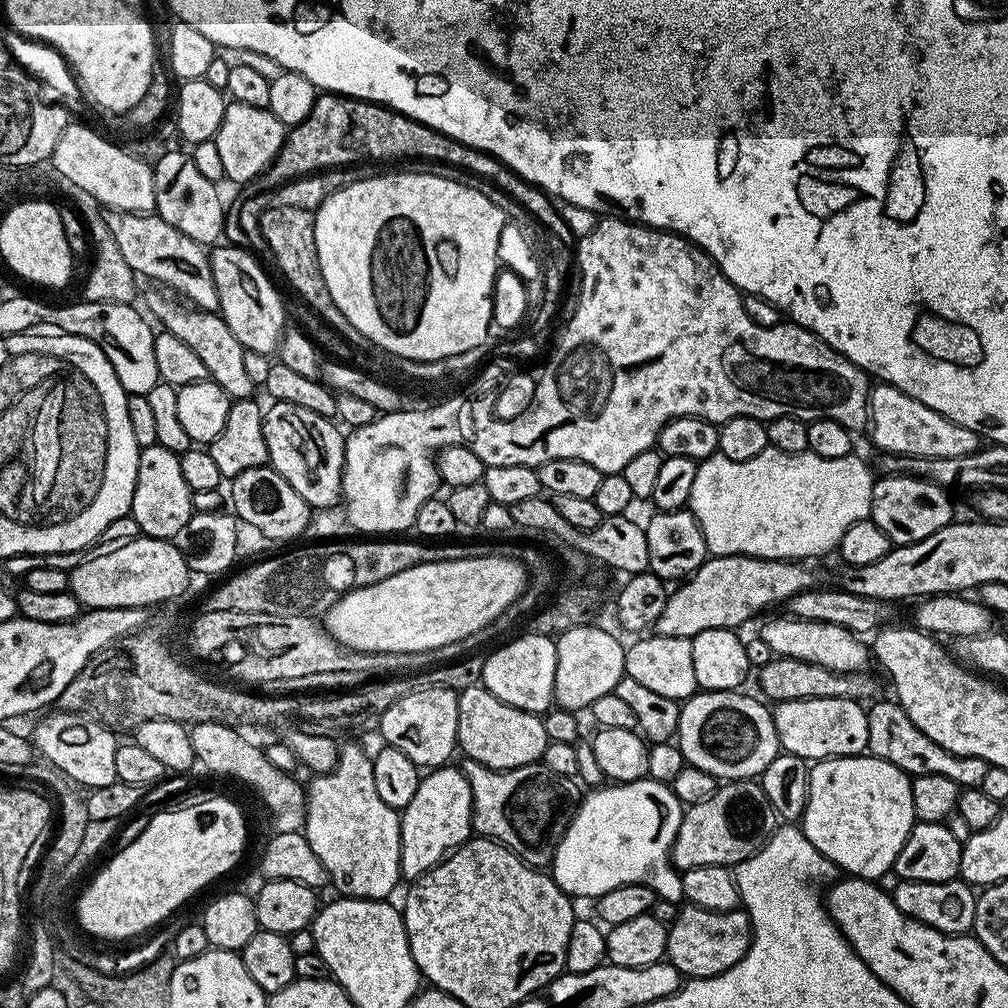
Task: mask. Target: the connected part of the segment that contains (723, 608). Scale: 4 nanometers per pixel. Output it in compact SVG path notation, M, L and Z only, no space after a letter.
M712 556L705 559L704 565L697 572L693 572L669 591L668 601L654 625L655 635L691 638L702 634L702 630L739 629L739 624L758 615L763 608L768 608L771 604L783 605L794 594L802 594L817 587L816 572L806 565L807 563L794 560L761 560L758 556Z

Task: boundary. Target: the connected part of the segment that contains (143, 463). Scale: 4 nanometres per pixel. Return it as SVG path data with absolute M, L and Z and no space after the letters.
M160 444L140 449L138 474L134 486L134 498L130 515L136 519L141 533L156 540L172 540L179 537L180 531L192 517L192 494L182 476L180 456L166 450Z

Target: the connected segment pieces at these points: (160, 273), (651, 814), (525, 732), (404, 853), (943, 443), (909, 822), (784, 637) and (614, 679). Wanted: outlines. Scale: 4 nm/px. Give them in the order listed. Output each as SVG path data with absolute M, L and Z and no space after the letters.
M112 214L107 217L107 222L118 242L118 250L122 250L122 258L126 258L126 266L130 266L133 272L145 272L150 279L165 284L160 285L165 289L181 292L176 294L199 311L215 312L219 309L212 262L205 245L194 242L194 238L186 238L182 230L174 230L170 222L155 214Z
M645 778L629 784L613 783L611 786L596 786L592 792L581 799L572 814L568 828L556 844L556 855L550 865L550 875L563 892L569 897L591 896L597 898L615 887L627 884L647 883L657 897L679 905L682 900L680 880L681 873L670 863L672 844L676 841L682 805L667 784Z
M482 686L459 693L456 743L467 759L477 760L488 768L517 768L537 763L548 742L543 719L537 713L510 706Z
M445 766L431 769L421 775L418 791L410 806L400 812L400 874L405 881L411 882L426 874L435 864L440 864L449 852L456 851L473 835L472 827L472 791L468 780L459 767Z
M880 382L871 389L868 415L872 440L880 447L881 453L893 452L896 456L918 458L962 458L962 454L974 454L982 446L980 433L958 426L950 418L938 414L938 410L930 410L930 406L910 398L910 394L892 384Z
M861 754L859 756L834 756L831 760L817 760L811 765L808 774L808 801L806 802L806 810L802 817L802 827L806 838L810 838L810 842L814 842L814 846L822 853L830 863L836 865L841 873L847 874L852 878L861 880L879 881L882 874L893 871L898 854L902 850L902 846L906 842L906 838L912 833L913 824L917 823L914 814L914 794L912 793L912 777L907 772L898 770L898 766L894 766L885 760L879 760L871 754Z
M783 618L784 620L768 620L764 625L760 628L760 636L764 639L763 647L767 649L769 653L772 651L772 654L776 656L789 656L790 658L796 658L798 660L805 660L810 664L817 664L818 666L825 668L826 670L830 670L831 672L859 672L861 669L865 667L864 665L864 652L866 656L866 648L860 645L861 637L857 635L855 632L851 632L850 630L846 630L842 626L830 626L826 622L810 622L809 620L797 620L795 618Z
M592 622L576 624L570 630L559 633L555 637L556 641L556 669L552 679L552 695L555 703L561 709L567 709L574 713L580 707L592 707L598 698L610 694L616 690L618 682L624 679L624 654L625 645L619 644L610 633L604 628L595 628Z

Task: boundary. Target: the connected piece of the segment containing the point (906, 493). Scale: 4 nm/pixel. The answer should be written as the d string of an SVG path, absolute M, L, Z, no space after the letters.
M884 474L872 485L872 514L870 519L892 539L893 545L913 544L922 542L922 538L930 538L934 530L942 530L942 526L953 523L952 500L945 489L939 488L934 482L923 480L921 476L901 476Z

